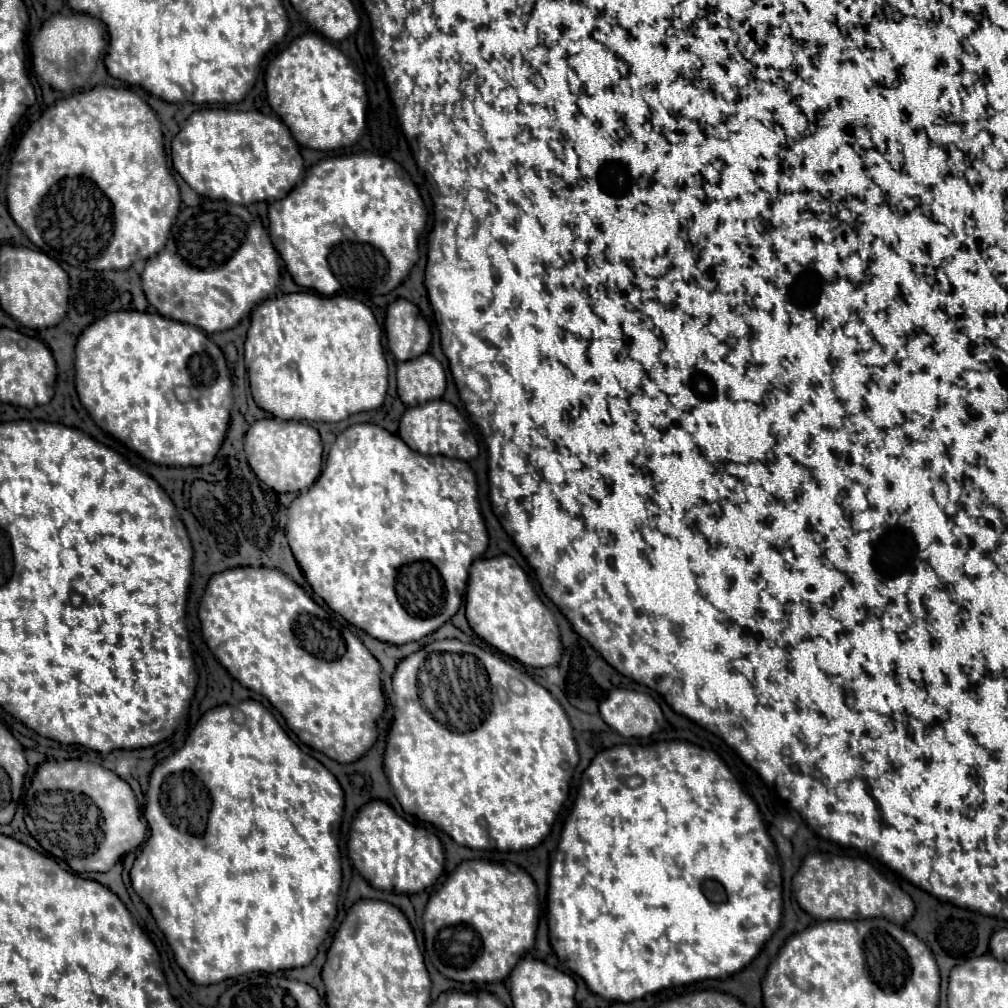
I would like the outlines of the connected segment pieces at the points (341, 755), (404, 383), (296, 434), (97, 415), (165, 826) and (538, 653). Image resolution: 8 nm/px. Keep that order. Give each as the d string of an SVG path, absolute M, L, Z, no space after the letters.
M234 567L216 573L204 593L198 617L210 651L234 679L264 695L282 713L302 743L338 763L356 761L374 745L376 719L384 711L380 663L338 613L316 605L288 575L268 567Z
M424 353L418 359L398 363L396 379L398 395L408 407L440 399L446 389L444 369L430 353Z
M266 417L250 425L244 441L248 465L260 481L264 481L276 493L304 491L308 489L322 469L322 441L314 427L302 421L284 421Z
M112 311L104 315L104 319L96 319L96 323L88 325L82 331L76 343L76 391L78 391L80 403L84 405L84 409L90 413L90 417L96 421L100 429L120 439L126 447L140 453L144 459L158 465L168 465L168 467L198 467L198 465L210 463L224 441L228 421L230 421L230 409L232 409L232 379L220 347L208 335L204 335L204 331L200 331L198 327L162 317L158 313L148 313L148 311Z
M244 699L236 705L218 705L206 711L196 727L190 731L182 749L160 761L150 775L150 785L146 791L144 817L150 827L150 837L142 847L130 869L130 881L140 899L150 907L156 925L166 935L170 949L174 951L176 963L182 967L186 977L196 985L212 985L230 977L238 977L252 971L274 973L282 969L294 969L308 965L318 947L324 943L328 929L336 919L336 901L342 883L340 853L334 837L344 813L344 791L336 777L312 755L304 753L280 727L276 717L258 701Z
M510 555L476 559L472 563L466 593L466 619L486 643L524 665L550 667L560 661L562 643L554 615L544 607L526 573Z

